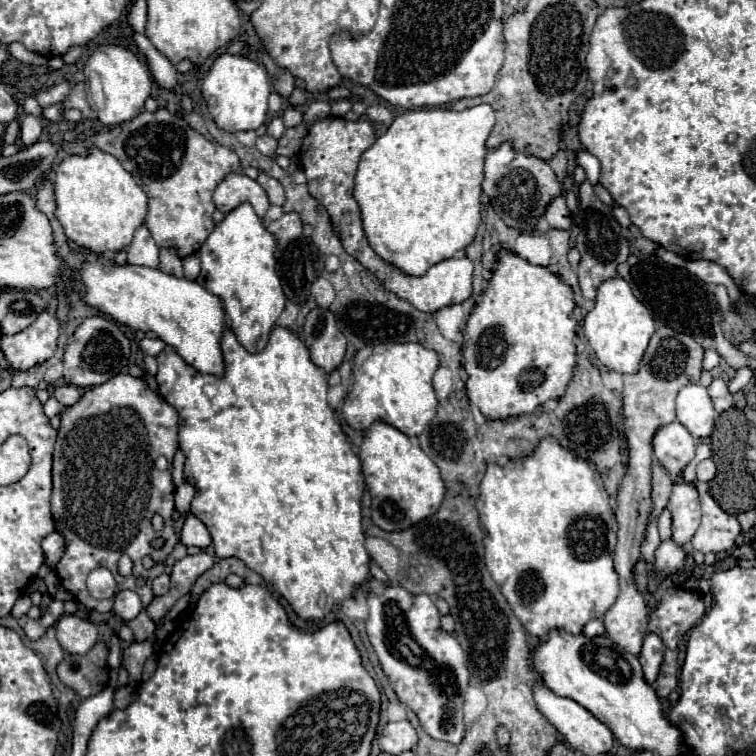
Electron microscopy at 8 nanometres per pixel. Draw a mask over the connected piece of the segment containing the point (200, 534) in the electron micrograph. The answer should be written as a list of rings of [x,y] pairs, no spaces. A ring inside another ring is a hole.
[[[186,514],[186,520],[184,520],[182,532],[180,532],[180,542],[184,546],[206,548],[212,544],[212,538],[210,538],[208,528],[194,514]]]

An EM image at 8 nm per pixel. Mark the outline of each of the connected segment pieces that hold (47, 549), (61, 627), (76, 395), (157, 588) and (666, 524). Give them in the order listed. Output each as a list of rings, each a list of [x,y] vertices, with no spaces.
[[[52,532],[50,536],[46,536],[44,542],[42,542],[42,550],[44,550],[44,554],[46,554],[46,564],[48,564],[50,568],[56,568],[58,560],[62,558],[62,554],[64,554],[64,550],[66,550],[66,542],[64,542],[62,534]]]
[[[64,614],[56,624],[60,646],[70,654],[86,654],[98,642],[98,630],[90,620]]]
[[[64,384],[64,386],[60,386],[60,388],[54,390],[54,398],[56,398],[62,406],[72,406],[72,404],[76,404],[76,402],[82,398],[82,394],[84,394],[82,388],[78,388],[78,386],[68,386],[68,384]]]
[[[162,574],[162,576],[158,576],[158,578],[152,582],[154,596],[162,596],[162,594],[166,594],[168,588],[170,588],[170,576],[168,576],[168,574]]]
[[[666,508],[660,516],[658,516],[658,530],[660,530],[660,538],[662,540],[671,538],[672,534],[672,518],[671,512]]]

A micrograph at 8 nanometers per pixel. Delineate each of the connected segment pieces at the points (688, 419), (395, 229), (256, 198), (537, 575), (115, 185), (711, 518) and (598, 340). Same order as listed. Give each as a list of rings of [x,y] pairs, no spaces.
[[[698,384],[684,386],[676,398],[676,414],[678,422],[682,422],[682,426],[694,438],[710,436],[716,420],[716,410],[704,386]]]
[[[478,104],[462,112],[452,112],[446,108],[408,110],[396,116],[386,134],[382,134],[362,154],[354,198],[362,212],[366,238],[382,260],[398,266],[406,274],[422,276],[430,266],[466,250],[480,224],[484,158],[488,154],[486,140],[494,128],[494,122],[494,110],[490,104]]]
[[[230,172],[228,176],[224,176],[218,182],[218,186],[214,188],[212,198],[214,198],[216,208],[220,212],[224,212],[224,214],[234,210],[242,202],[250,202],[254,206],[256,214],[260,218],[264,218],[266,210],[270,206],[268,196],[262,190],[262,186],[256,180],[252,180],[252,178],[248,178],[248,176],[240,174],[240,172]]]
[[[544,438],[536,452],[524,460],[512,460],[506,466],[488,466],[476,500],[484,532],[484,562],[528,634],[540,640],[546,640],[554,628],[582,634],[588,620],[602,618],[614,604],[618,596],[618,574],[614,572],[612,556],[618,526],[608,501],[598,470],[562,448],[554,438]]]
[[[90,148],[86,156],[70,154],[54,168],[56,218],[64,234],[96,254],[112,254],[126,248],[138,226],[144,224],[148,198],[118,158],[100,148]]]
[[[710,494],[702,496],[702,524],[692,538],[692,548],[708,552],[732,550],[740,536],[740,524],[732,514],[726,514]]]
[[[622,278],[606,280],[598,288],[596,306],[584,318],[584,336],[588,338],[596,358],[618,374],[638,372],[638,364],[648,348],[650,336],[654,334],[654,318],[632,294],[632,288]]]

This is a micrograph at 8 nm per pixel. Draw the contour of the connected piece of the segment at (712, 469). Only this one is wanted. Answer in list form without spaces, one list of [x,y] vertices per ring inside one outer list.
[[[704,460],[698,464],[696,474],[698,474],[700,482],[710,482],[716,476],[716,464],[712,460]]]

